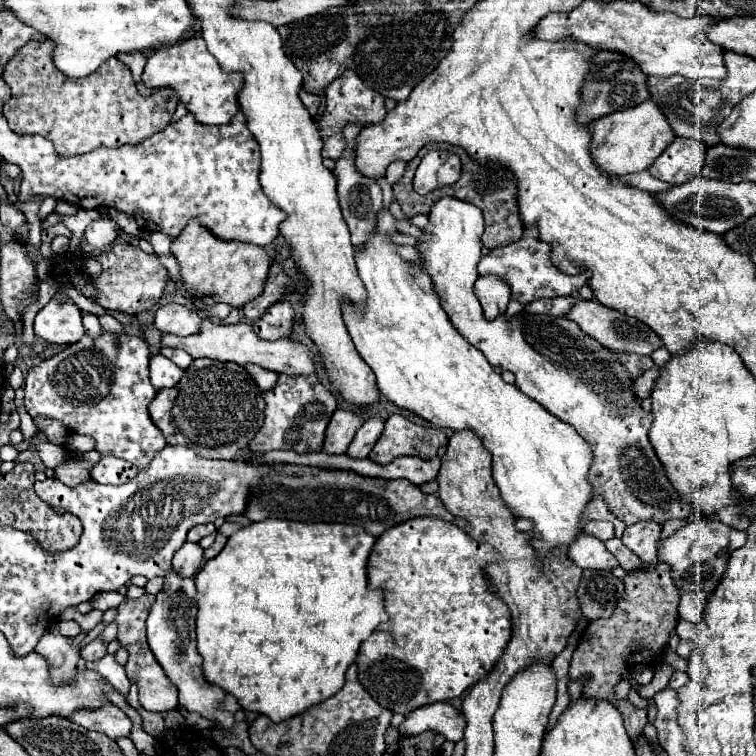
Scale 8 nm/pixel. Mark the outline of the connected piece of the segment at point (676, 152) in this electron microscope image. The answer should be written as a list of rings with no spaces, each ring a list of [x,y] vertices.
[[[674,139],[668,149],[648,167],[650,175],[680,185],[694,179],[705,161],[707,146],[696,139]]]

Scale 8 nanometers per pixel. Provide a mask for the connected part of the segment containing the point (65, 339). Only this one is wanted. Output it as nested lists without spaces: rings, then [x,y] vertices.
[[[52,297],[50,303],[38,311],[34,319],[34,333],[36,337],[58,345],[80,341],[84,335],[80,309],[72,301],[58,301]]]

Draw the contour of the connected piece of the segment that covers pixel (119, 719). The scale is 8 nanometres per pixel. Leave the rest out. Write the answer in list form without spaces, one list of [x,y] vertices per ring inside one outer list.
[[[106,703],[98,711],[88,711],[88,709],[76,711],[74,715],[70,715],[70,721],[80,723],[86,729],[100,731],[100,733],[108,735],[110,739],[130,737],[130,731],[132,731],[130,717],[112,703]]]

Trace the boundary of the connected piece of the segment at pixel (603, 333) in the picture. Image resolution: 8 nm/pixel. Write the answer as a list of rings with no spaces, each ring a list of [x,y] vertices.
[[[576,295],[576,303],[570,311],[564,313],[566,319],[574,321],[580,325],[580,329],[594,337],[598,343],[602,343],[606,349],[614,349],[614,351],[626,351],[626,353],[640,353],[640,355],[650,355],[652,351],[656,351],[658,347],[662,347],[662,339],[642,321],[628,317],[620,311],[608,309],[606,305],[598,303],[598,301],[588,301],[580,295]]]

